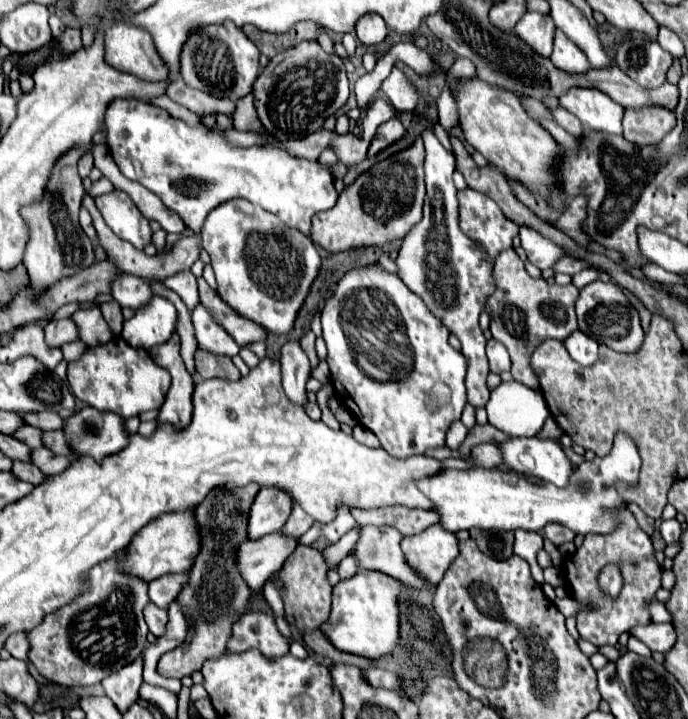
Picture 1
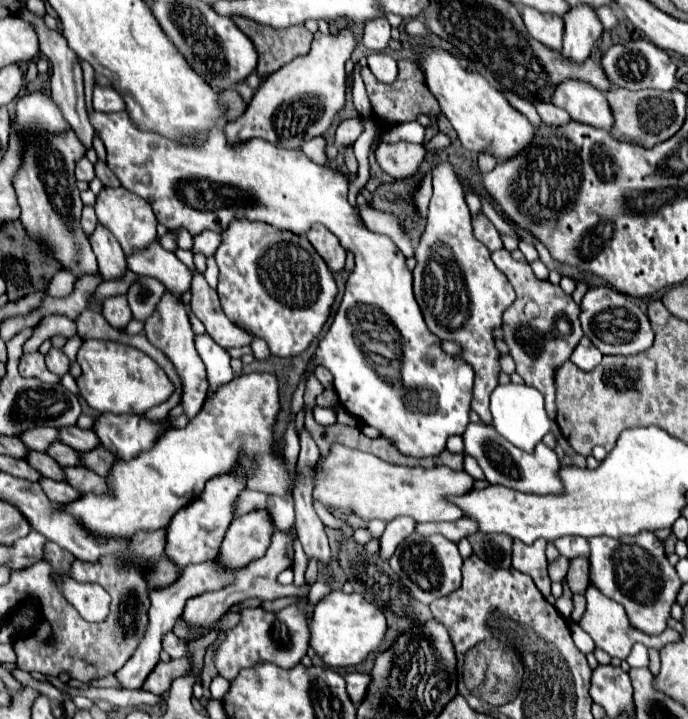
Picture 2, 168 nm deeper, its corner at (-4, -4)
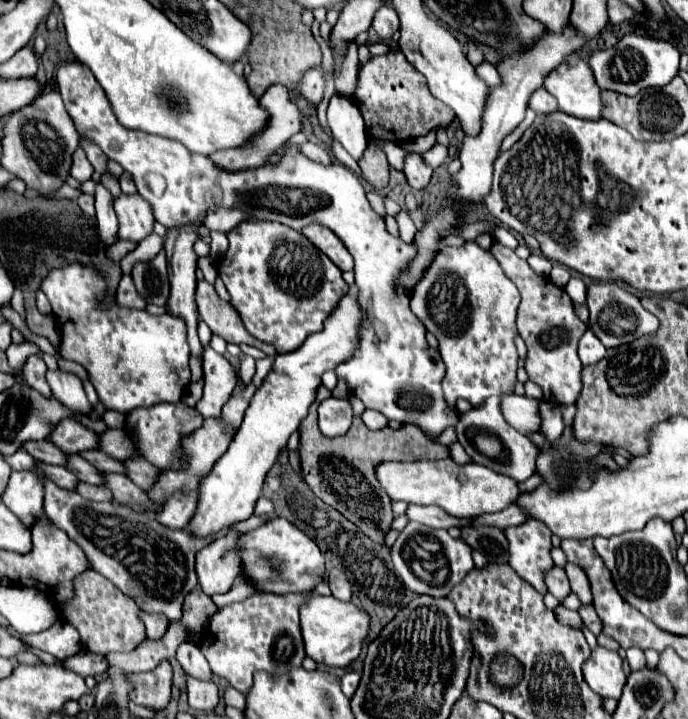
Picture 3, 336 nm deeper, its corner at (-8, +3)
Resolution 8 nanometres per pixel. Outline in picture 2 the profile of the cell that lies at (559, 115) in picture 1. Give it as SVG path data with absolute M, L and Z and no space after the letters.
M536 104L536 110L538 110L542 122L548 126L564 126L572 120L568 112L564 112L562 108L558 108L554 104Z

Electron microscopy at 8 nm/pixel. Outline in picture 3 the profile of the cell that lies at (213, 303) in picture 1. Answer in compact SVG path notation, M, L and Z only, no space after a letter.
M200 279L196 285L196 309L198 309L200 319L212 329L212 333L220 335L228 343L236 343L236 345L246 343L246 345L252 345L252 347L264 351L270 357L278 355L272 345L258 341L256 337L252 337L246 331L236 309L230 303L224 303L218 297L216 289L204 279Z

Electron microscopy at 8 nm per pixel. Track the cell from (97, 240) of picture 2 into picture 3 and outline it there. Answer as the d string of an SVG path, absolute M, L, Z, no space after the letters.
M98 181L96 183L96 217L98 217L98 227L100 227L100 235L104 239L106 245L112 245L116 241L116 231L118 231L118 221L116 221L116 213L112 209L112 195L110 191Z

